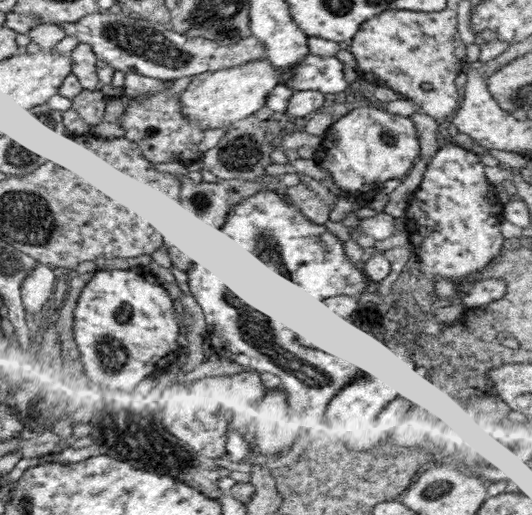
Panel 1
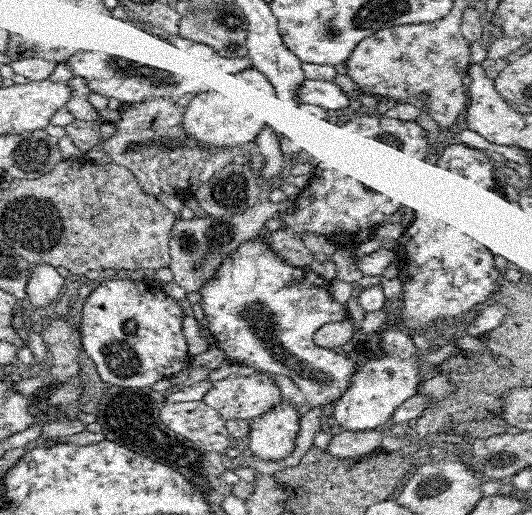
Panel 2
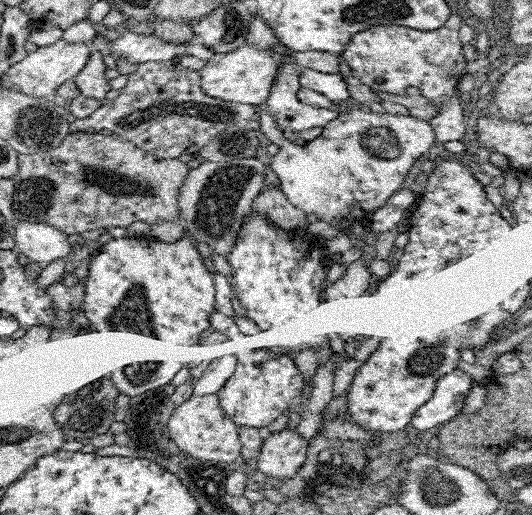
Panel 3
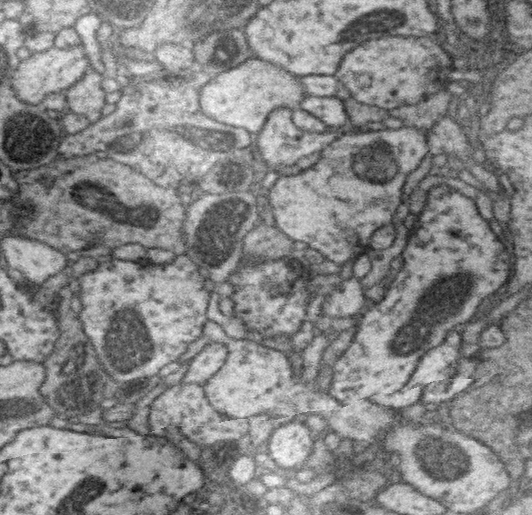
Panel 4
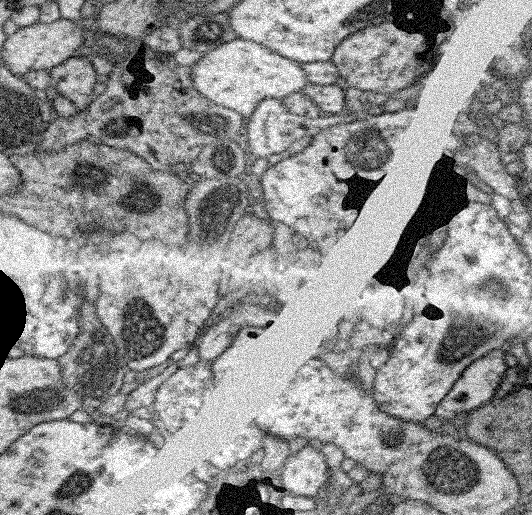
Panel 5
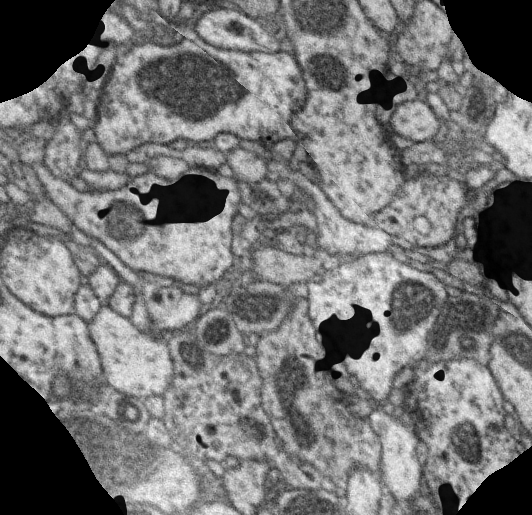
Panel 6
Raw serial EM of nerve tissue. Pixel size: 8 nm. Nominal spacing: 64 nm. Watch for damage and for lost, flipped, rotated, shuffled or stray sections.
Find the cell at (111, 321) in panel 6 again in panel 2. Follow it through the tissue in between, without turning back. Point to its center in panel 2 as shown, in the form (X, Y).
(232, 118)

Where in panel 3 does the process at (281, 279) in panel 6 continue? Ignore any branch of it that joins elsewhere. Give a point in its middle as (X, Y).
(274, 204)

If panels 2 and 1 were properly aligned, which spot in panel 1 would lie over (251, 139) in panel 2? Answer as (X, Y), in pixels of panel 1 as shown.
(264, 105)

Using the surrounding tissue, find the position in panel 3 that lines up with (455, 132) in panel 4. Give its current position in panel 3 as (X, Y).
(466, 124)

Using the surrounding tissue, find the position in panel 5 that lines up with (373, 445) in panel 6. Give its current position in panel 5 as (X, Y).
(43, 219)

